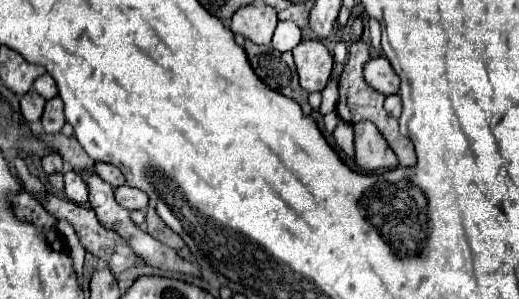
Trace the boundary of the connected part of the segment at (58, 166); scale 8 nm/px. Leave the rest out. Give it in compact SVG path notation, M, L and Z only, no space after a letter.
M47 154L43 160L43 170L45 170L45 174L63 172L63 158L59 154Z

